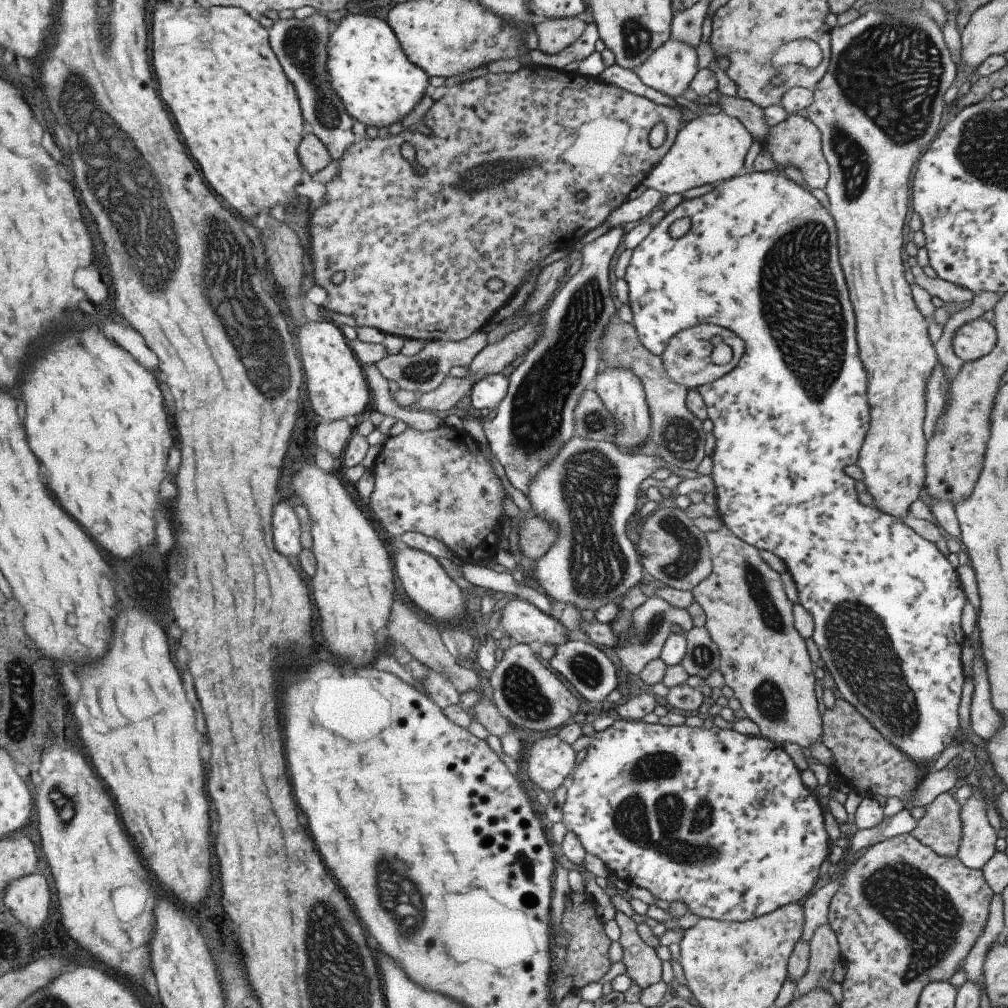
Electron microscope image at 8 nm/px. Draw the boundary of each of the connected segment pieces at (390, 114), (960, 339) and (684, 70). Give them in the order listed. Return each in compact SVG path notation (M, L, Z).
M345 14L327 40L325 70L330 90L337 94L348 116L365 127L388 127L407 116L423 97L428 77L413 66L399 48L385 21L369 14Z
M983 318L965 322L951 340L953 353L963 363L983 358L997 342L995 328Z
M668 38L631 72L659 94L678 98L686 92L689 82L698 72L697 53L695 48Z

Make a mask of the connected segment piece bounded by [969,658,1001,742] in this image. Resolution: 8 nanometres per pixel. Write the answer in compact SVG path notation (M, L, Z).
M981 658L973 662L973 682L975 682L975 688L970 702L969 727L983 742L987 742L991 740L991 734L997 732L997 728L1001 726L1001 718L991 708L989 694L987 694L985 666Z

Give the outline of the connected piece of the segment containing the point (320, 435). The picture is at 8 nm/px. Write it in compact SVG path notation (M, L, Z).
M343 418L321 421L321 424L315 428L315 444L317 444L317 448L325 450L338 463L352 430L353 428Z

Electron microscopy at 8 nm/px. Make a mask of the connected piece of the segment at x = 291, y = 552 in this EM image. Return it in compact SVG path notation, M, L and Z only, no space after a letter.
M295 499L293 508L289 500L283 500L275 504L271 514L271 532L273 532L273 544L283 556L298 556L300 547L300 526L295 512Z

